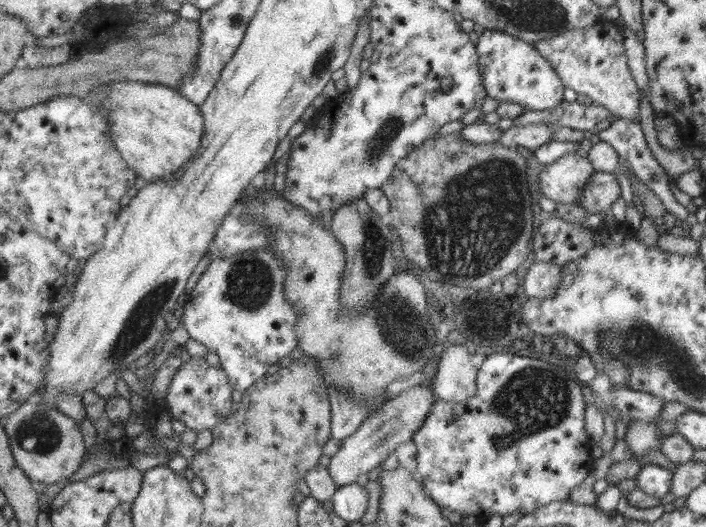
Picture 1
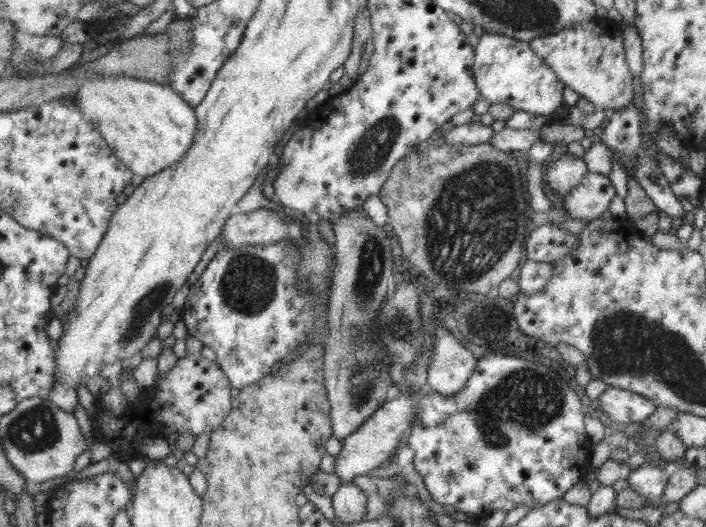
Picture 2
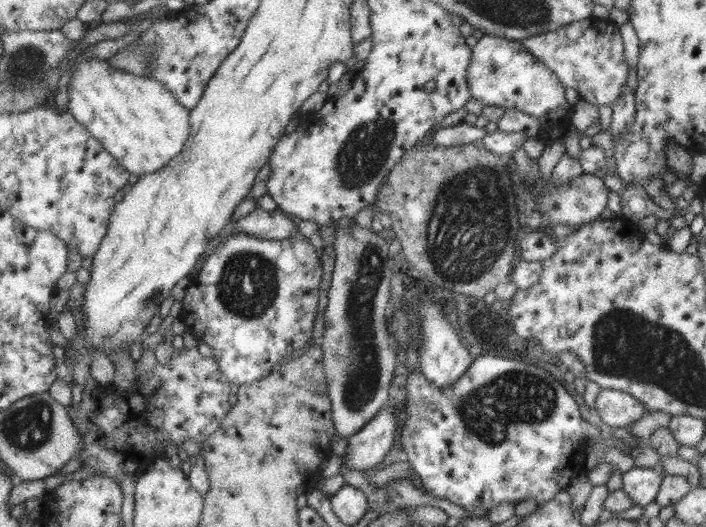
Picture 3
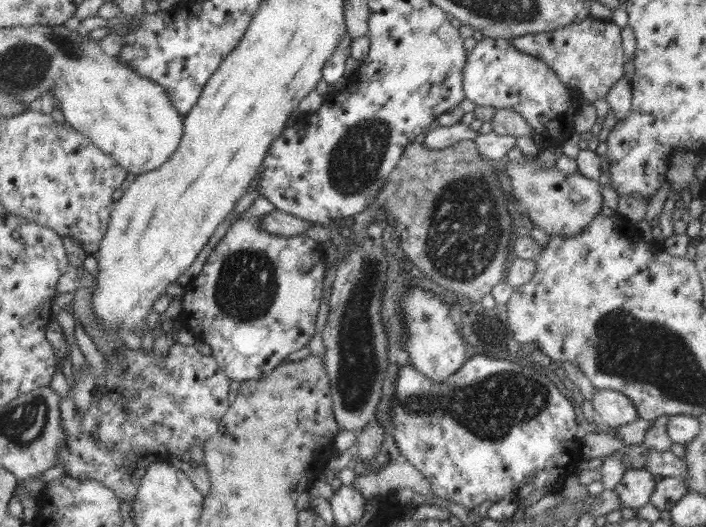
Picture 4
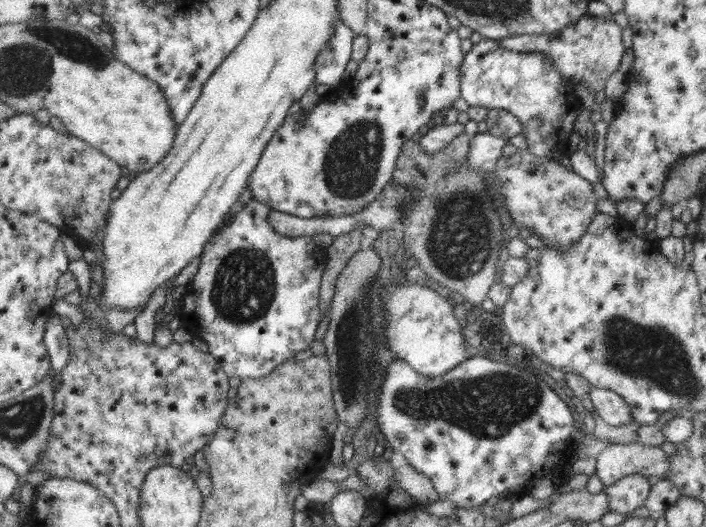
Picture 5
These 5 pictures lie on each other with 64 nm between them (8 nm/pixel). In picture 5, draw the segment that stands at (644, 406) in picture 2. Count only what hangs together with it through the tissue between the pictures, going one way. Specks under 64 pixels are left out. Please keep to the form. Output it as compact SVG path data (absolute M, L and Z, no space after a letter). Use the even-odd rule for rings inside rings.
M593 387L590 399L596 415L606 424L621 426L633 422L628 404L622 396L604 388Z

